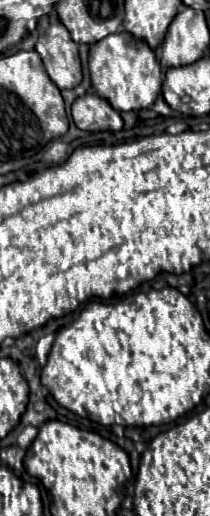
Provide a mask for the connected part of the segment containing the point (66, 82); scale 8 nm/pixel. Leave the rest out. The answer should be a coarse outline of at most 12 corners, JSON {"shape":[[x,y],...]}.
{"shape":[[62,23],[38,37],[50,79],[60,89],[82,81],[78,45]]}

